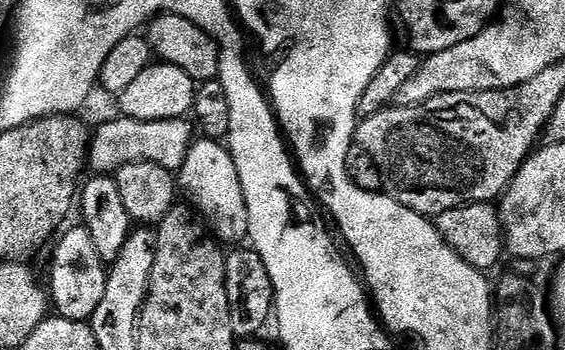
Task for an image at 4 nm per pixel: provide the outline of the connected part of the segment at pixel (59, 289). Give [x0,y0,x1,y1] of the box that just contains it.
[49,224,109,323]

